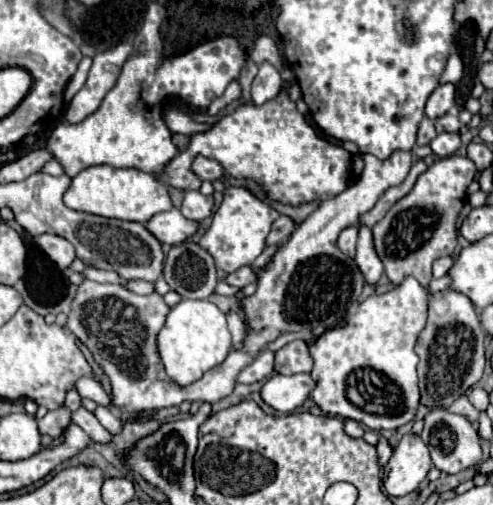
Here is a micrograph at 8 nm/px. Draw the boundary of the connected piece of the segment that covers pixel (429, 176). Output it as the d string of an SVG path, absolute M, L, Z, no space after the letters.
M452 155L452 157L438 159L418 177L414 189L406 197L402 197L398 203L394 203L392 209L386 213L386 217L372 227L376 253L380 255L380 259L384 263L384 273L388 275L388 279L394 285L398 285L406 275L412 275L426 287L430 283L430 279L432 279L432 263L434 263L434 259L454 253L456 235L458 235L456 221L460 217L460 211L466 205L468 187L474 181L474 177L476 177L476 167L468 157Z

